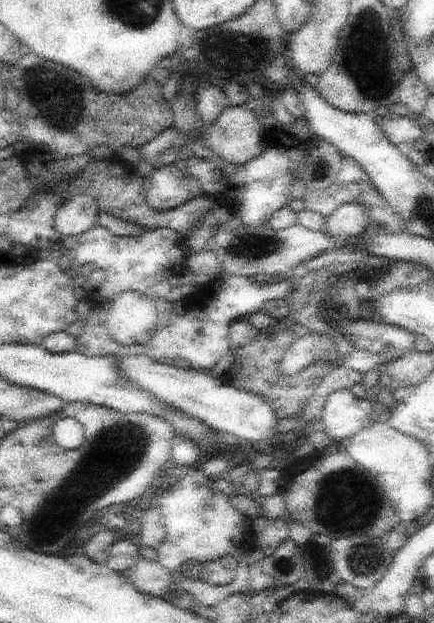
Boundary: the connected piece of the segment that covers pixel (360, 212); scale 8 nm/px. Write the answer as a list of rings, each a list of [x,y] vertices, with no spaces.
[[[349,202],[338,207],[326,219],[326,232],[340,242],[355,238],[366,232],[369,223],[369,208],[362,203]]]

